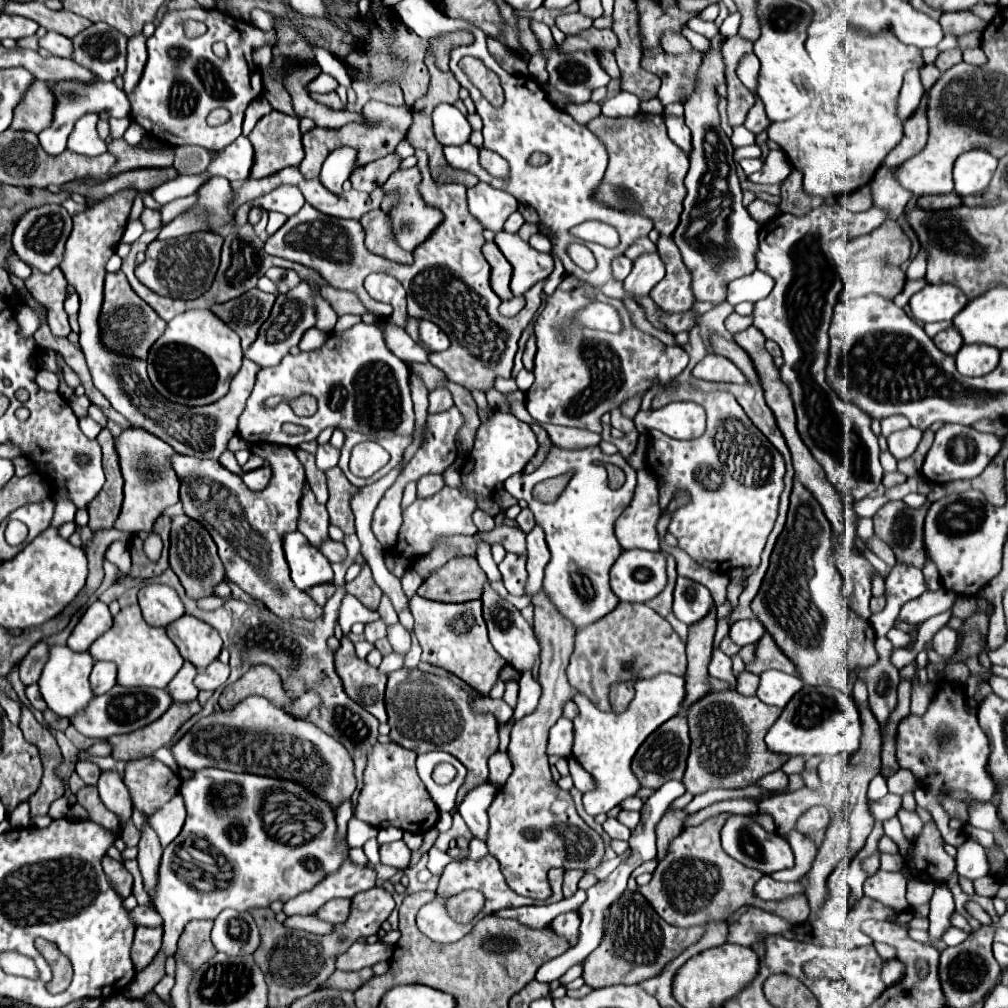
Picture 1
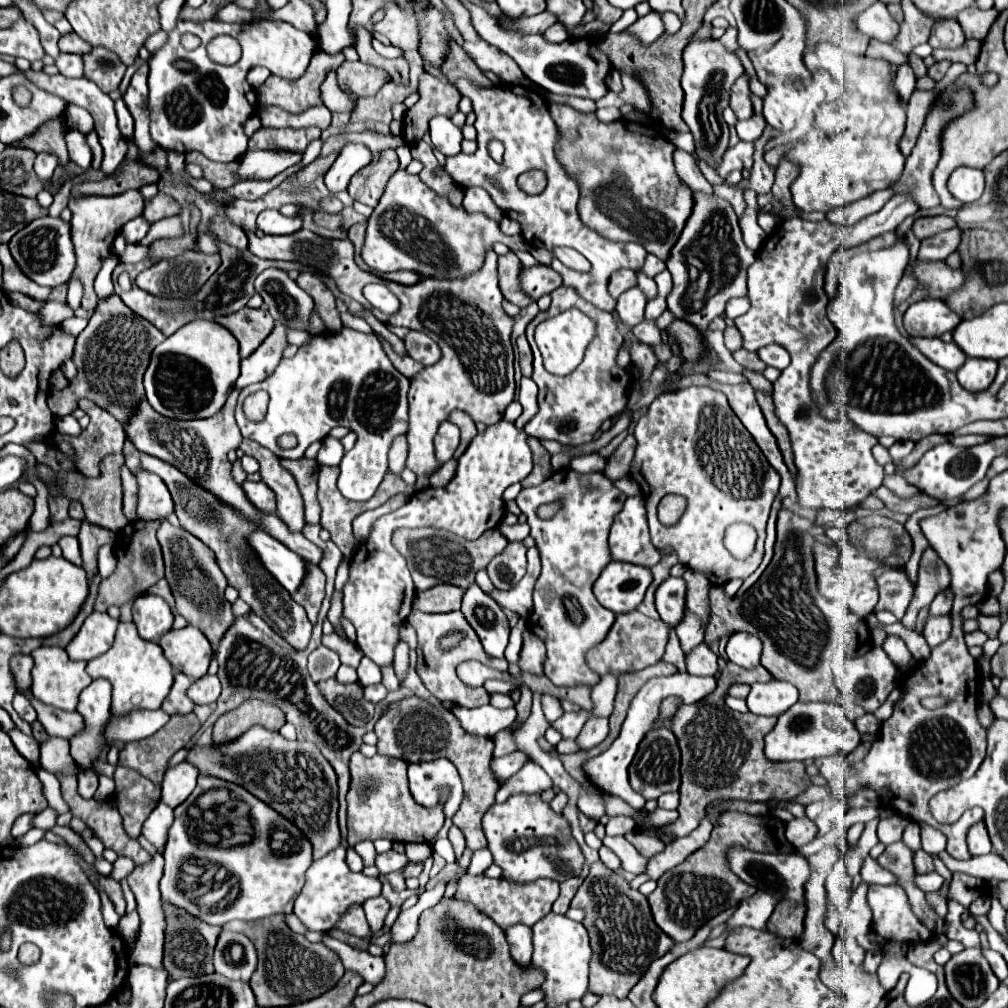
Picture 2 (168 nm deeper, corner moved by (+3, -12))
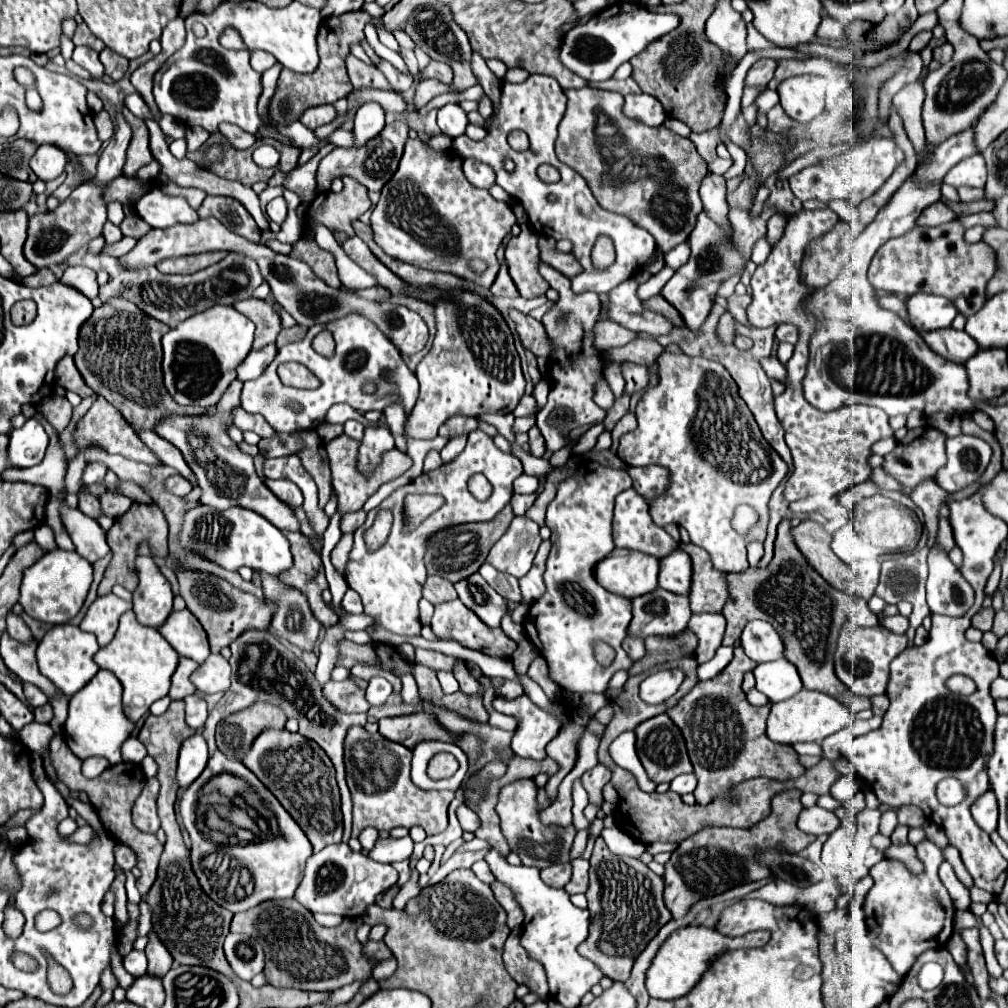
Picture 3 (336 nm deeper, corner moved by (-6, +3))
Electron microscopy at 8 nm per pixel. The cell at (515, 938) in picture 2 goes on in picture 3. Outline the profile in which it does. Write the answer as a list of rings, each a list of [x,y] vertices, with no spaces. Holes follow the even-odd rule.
[[[521,927],[513,929],[505,943],[505,951],[503,951],[505,967],[517,983],[527,985],[531,993],[537,993],[541,999],[547,999],[549,987],[547,987],[547,975],[543,973],[543,965],[527,957],[527,951],[523,949],[523,945],[519,945],[519,937],[521,937]]]

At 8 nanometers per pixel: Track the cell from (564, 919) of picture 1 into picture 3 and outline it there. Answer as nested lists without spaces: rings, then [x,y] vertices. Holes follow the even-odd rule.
[[[493,847],[485,855],[485,861],[491,873],[513,889],[519,905],[525,911],[521,945],[531,957],[543,963],[549,981],[549,995],[563,1007],[577,1007],[581,997],[591,991],[591,987],[603,977],[603,973],[577,951],[577,945],[581,945],[589,937],[589,911],[575,907],[563,889],[543,885],[543,881],[539,879],[539,869],[535,867],[513,867]]]

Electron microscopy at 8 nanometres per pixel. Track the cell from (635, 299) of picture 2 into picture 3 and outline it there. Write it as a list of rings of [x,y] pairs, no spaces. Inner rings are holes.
[[[631,277],[609,293],[609,319],[637,333],[667,335],[673,325],[659,313],[645,309],[643,301],[637,297],[637,289],[639,283],[635,277]]]

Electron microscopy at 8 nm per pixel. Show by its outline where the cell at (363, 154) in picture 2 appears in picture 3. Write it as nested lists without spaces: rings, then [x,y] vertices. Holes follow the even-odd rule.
[[[377,103],[363,105],[355,115],[355,127],[353,127],[355,145],[353,147],[355,149],[363,147],[363,143],[377,137],[383,131],[383,127],[385,127],[385,111]]]

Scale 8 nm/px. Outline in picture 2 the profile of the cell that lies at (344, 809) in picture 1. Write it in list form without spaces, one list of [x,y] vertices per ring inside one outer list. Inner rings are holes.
[[[338,846],[334,852],[326,854],[324,858],[314,860],[312,866],[306,870],[306,882],[294,902],[294,914],[308,926],[308,930],[330,932],[352,904],[364,904],[364,900],[378,896],[380,890],[382,890],[382,882],[378,878],[354,874],[348,868],[346,848]]]

